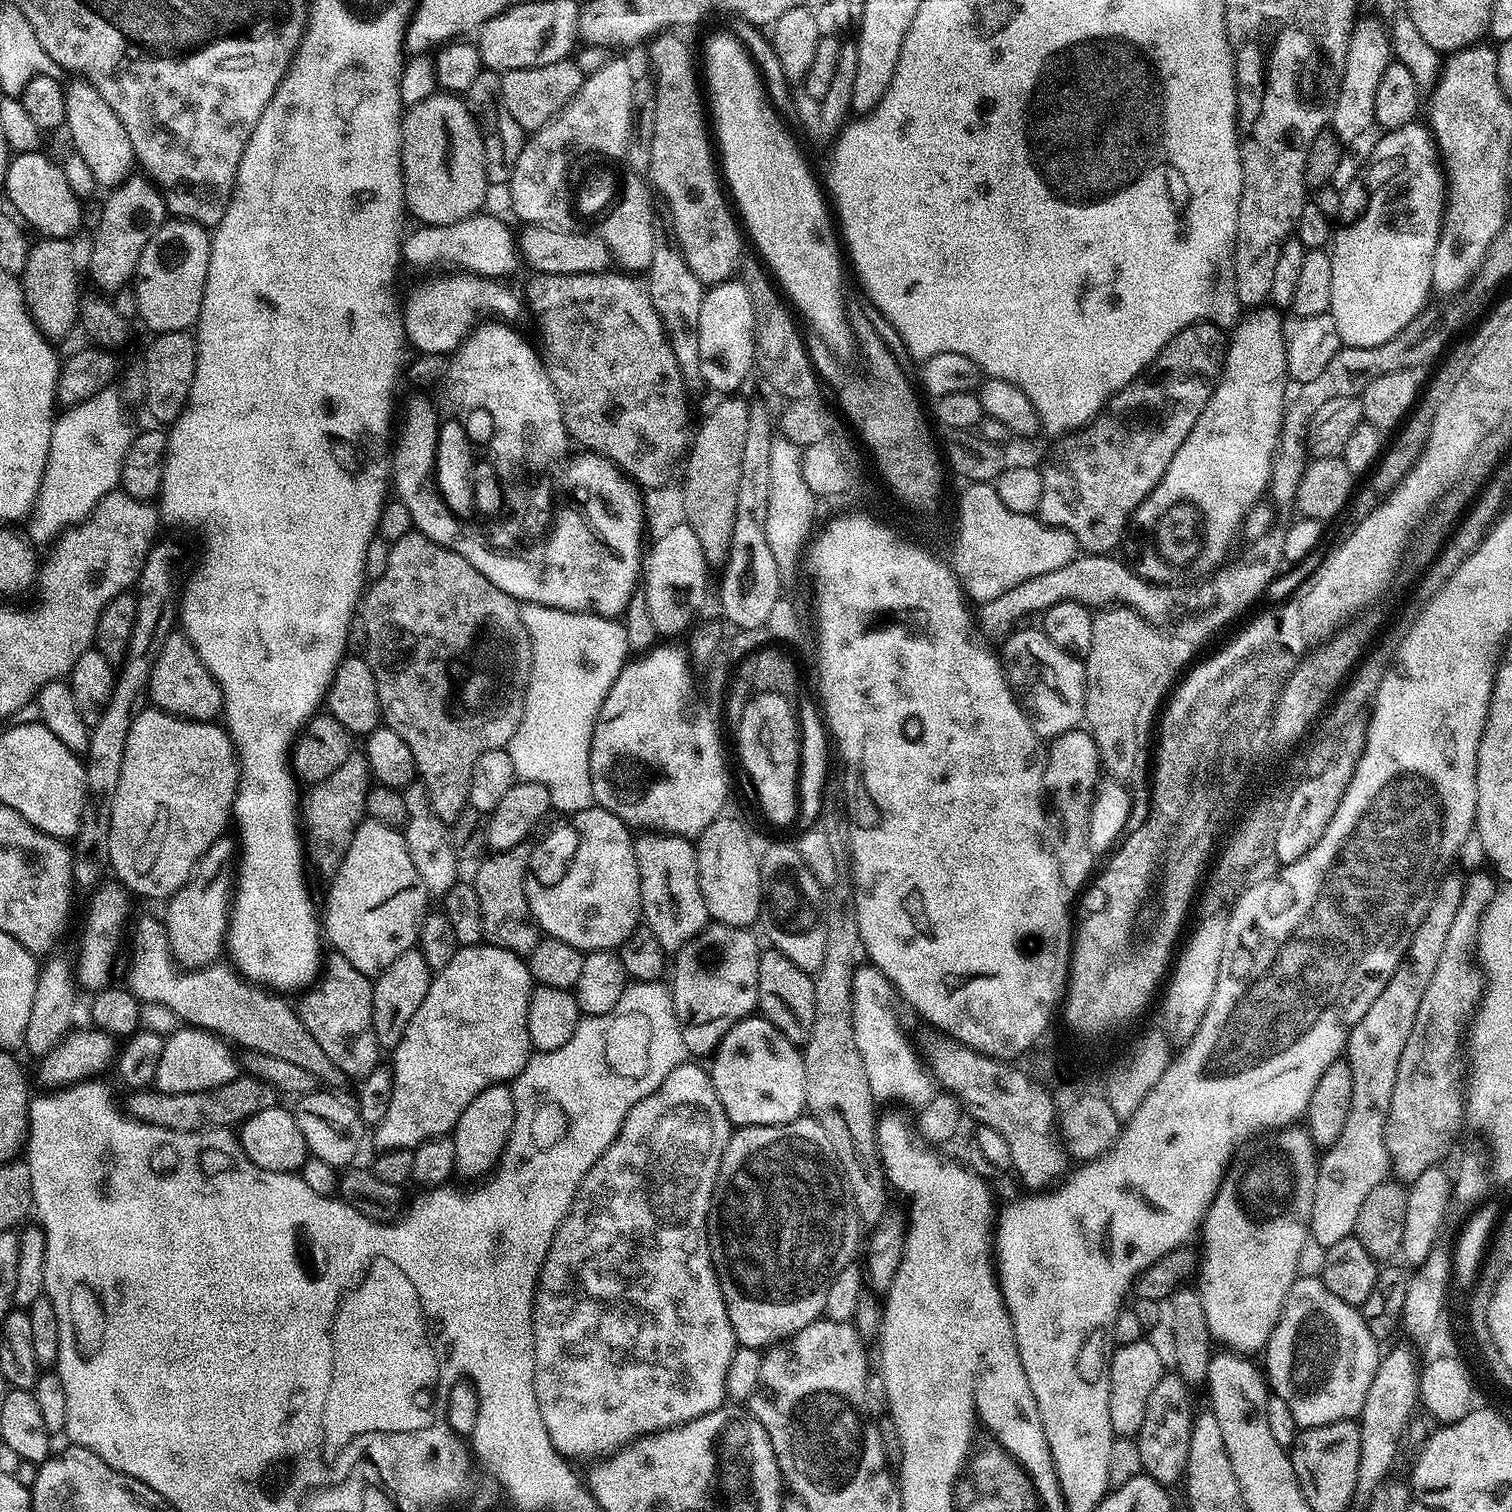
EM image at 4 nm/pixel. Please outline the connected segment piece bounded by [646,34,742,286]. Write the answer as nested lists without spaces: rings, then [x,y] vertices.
[[[676,34],[657,35],[647,48],[656,63],[656,117],[654,150],[650,154],[646,176],[659,199],[661,196],[668,203],[668,212],[672,215],[671,235],[675,247],[684,256],[686,266],[700,279],[701,284],[722,284],[733,279],[741,267],[741,229],[722,187],[722,176],[714,159],[702,84],[698,79],[698,64],[692,61],[691,50]]]

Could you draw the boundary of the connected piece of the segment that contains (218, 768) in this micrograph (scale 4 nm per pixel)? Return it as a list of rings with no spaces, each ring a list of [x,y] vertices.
[[[146,706],[144,709],[132,718],[132,725],[130,726],[130,734],[126,734],[126,750],[122,754],[122,775],[118,778],[118,790],[114,793],[114,814],[110,814],[110,868],[114,873],[116,871],[115,879],[119,881],[121,885],[129,893],[135,894],[137,892],[140,896],[145,896],[148,900],[160,900],[160,902],[167,901],[169,896],[174,895],[178,889],[191,878],[193,872],[196,870],[197,864],[200,863],[200,859],[206,854],[206,850],[210,850],[210,846],[214,846],[216,840],[221,839],[225,835],[224,832],[229,831],[230,821],[233,819],[232,804],[236,800],[236,787],[240,781],[240,765],[236,759],[236,749],[232,747],[232,738],[228,735],[227,731],[219,723],[216,722],[203,722],[200,720],[182,720],[179,716],[172,716],[168,712],[164,712],[161,708],[155,706]]]

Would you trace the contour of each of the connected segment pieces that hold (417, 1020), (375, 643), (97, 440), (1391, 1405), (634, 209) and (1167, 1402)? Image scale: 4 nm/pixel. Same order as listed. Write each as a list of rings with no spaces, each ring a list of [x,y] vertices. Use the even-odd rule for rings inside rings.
[[[487,942],[457,948],[454,958],[433,975],[430,990],[426,990],[426,998],[422,998],[422,1006],[418,1006],[414,1018],[410,1018],[402,1042],[398,1042],[391,1053],[394,1094],[386,1109],[386,1118],[374,1128],[377,1149],[414,1150],[428,1140],[447,1137],[458,1118],[462,1118],[462,1110],[466,1110],[482,1090],[515,1080],[534,1055],[528,1029],[528,1003],[533,987],[525,957]]]
[[[411,530],[390,544],[390,562],[386,562],[382,578],[367,585],[358,608],[358,620],[368,639],[366,659],[378,686],[378,702],[383,723],[390,730],[394,730],[394,734],[398,734],[398,738],[402,738],[406,746],[410,746],[410,754],[414,754],[416,763],[416,774],[419,783],[426,786],[430,806],[434,814],[438,814],[438,818],[442,818],[442,822],[450,826],[456,821],[458,814],[469,807],[470,774],[474,770],[474,762],[478,762],[478,758],[486,750],[507,748],[512,741],[514,730],[522,720],[524,690],[528,687],[528,675],[532,669],[532,647],[526,634],[526,626],[522,626],[520,604],[510,594],[498,590],[498,586],[494,586],[490,578],[478,574],[478,570],[474,570],[474,566],[470,566],[470,562],[466,562],[462,554],[454,554],[454,550],[446,550],[430,542],[430,538],[426,538],[421,532]]]
[[[112,386],[103,388],[101,392],[94,394],[94,398],[86,398],[86,402],[67,407],[61,416],[59,413],[53,419],[46,470],[42,474],[42,482],[38,486],[32,510],[26,517],[26,535],[33,544],[44,546],[55,541],[65,528],[86,520],[94,506],[98,506],[101,498],[117,491],[122,474],[122,462],[126,458],[126,450],[132,445],[134,432],[133,429],[128,429],[128,422],[124,418],[124,406],[114,389]]]
[[[1392,1348],[1389,1352],[1387,1349],[1380,1357],[1380,1369],[1374,1374],[1374,1382],[1370,1382],[1370,1390],[1366,1390],[1366,1402],[1358,1417],[1360,1453],[1356,1478],[1357,1501],[1369,1500],[1378,1485],[1389,1479],[1391,1472],[1388,1471],[1397,1467],[1396,1455],[1400,1439],[1408,1421],[1417,1411],[1419,1395],[1418,1363],[1400,1348]]]
[[[631,170],[625,171],[622,176],[622,187],[618,192],[618,199],[607,209],[604,221],[600,224],[598,235],[603,240],[604,245],[608,248],[608,255],[613,261],[616,260],[621,269],[628,274],[644,274],[647,273],[650,266],[650,257],[654,255],[656,249],[656,241],[658,233],[656,233],[656,220],[652,217],[652,196],[654,200],[654,192],[650,187],[649,181],[645,179],[641,173]]]
[[[1166,1374],[1154,1386],[1146,1401],[1146,1418],[1142,1418],[1142,1430],[1134,1439],[1138,1454],[1142,1454],[1144,1472],[1159,1484],[1173,1486],[1185,1479],[1190,1454],[1190,1434],[1192,1433],[1192,1400],[1188,1397],[1190,1385],[1178,1375]]]

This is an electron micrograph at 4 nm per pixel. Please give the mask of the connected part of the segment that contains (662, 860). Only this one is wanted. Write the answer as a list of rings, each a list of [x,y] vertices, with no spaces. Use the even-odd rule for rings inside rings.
[[[640,834],[634,840],[640,879],[640,911],[643,923],[658,938],[665,953],[685,948],[710,923],[706,902],[698,886],[696,845],[686,836]]]

